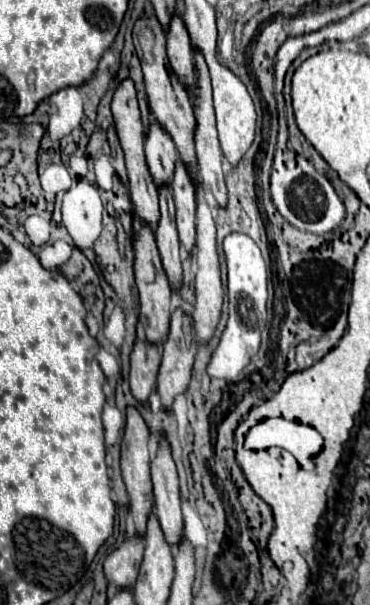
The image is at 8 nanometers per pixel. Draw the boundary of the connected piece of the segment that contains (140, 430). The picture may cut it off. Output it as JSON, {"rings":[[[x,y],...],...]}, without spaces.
{"rings":[[[128,406],[126,408],[126,432],[124,432],[124,440],[122,440],[122,476],[128,488],[128,496],[130,496],[130,506],[132,506],[132,514],[134,514],[134,524],[136,530],[140,534],[146,532],[146,518],[152,512],[154,506],[154,496],[152,496],[152,482],[150,482],[150,450],[148,450],[148,426],[142,418],[142,414],[134,408]]]}

